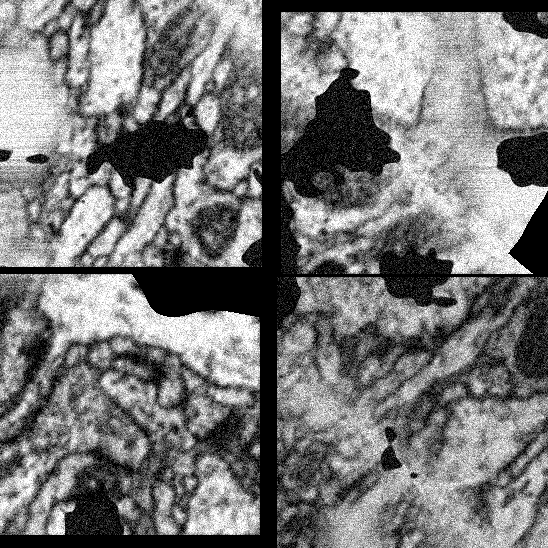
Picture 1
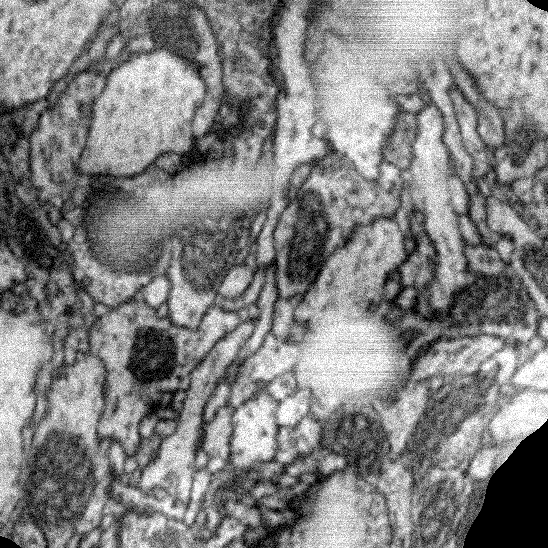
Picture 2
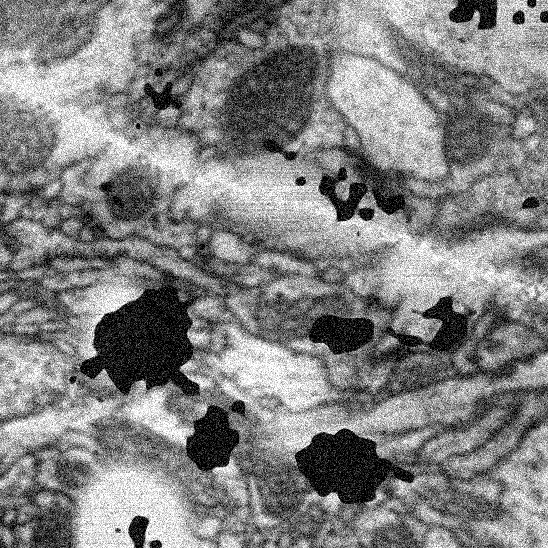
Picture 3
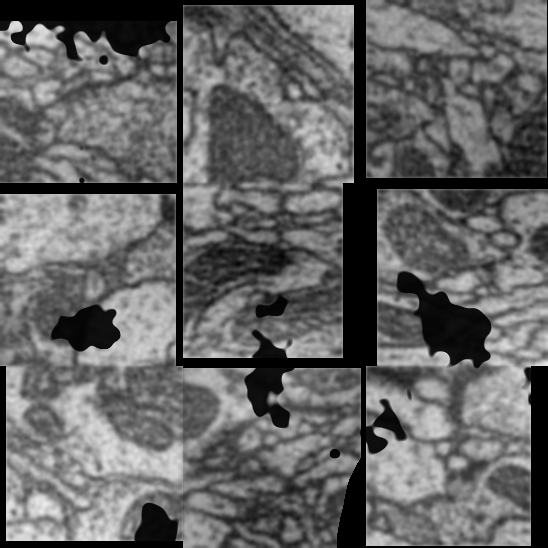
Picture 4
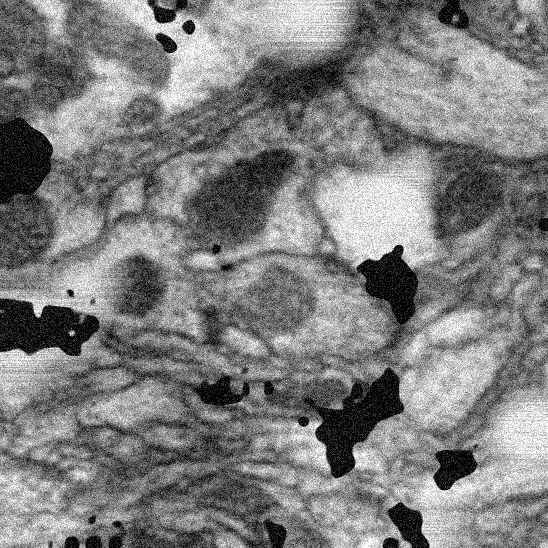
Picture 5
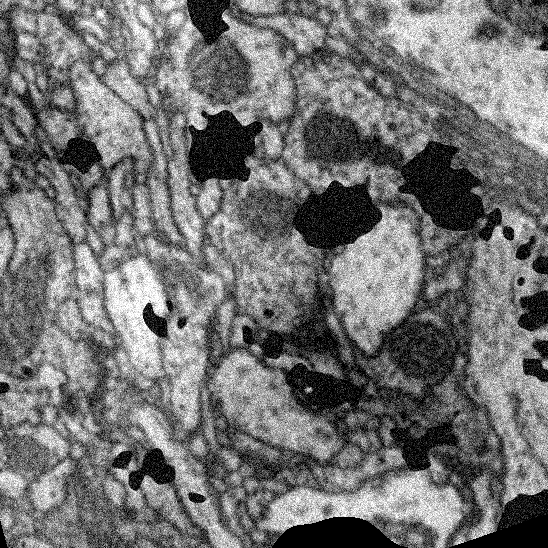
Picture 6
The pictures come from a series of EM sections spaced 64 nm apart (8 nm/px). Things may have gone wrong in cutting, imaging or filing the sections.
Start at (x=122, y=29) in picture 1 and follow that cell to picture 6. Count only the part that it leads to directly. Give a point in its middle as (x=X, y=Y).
(x=136, y=303)

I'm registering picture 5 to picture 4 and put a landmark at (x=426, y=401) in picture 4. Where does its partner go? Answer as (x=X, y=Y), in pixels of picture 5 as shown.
(x=422, y=330)

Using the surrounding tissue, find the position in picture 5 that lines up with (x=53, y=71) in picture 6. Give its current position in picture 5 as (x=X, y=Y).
(x=79, y=439)

